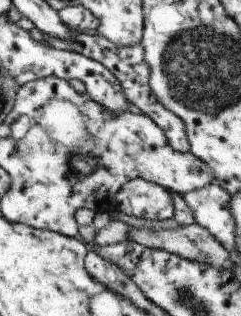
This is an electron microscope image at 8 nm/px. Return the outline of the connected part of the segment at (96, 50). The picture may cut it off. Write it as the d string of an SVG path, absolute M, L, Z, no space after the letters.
M44 33L42 35L53 49L75 51L80 55L89 57L91 60L102 64L105 68L107 68L107 70L109 70L109 72L111 72L111 74L113 74L113 76L115 76L115 78L117 78L125 98L133 104L135 108L139 108L143 115L149 117L163 131L166 141L173 150L180 153L184 153L189 150L185 125L181 120L181 117L178 117L175 113L166 109L156 99L156 96L150 89L148 83L150 70L148 64L144 61L144 50L140 42L128 47L123 47L110 43L105 37L101 37L100 35L89 36L81 33L69 41L54 39Z

